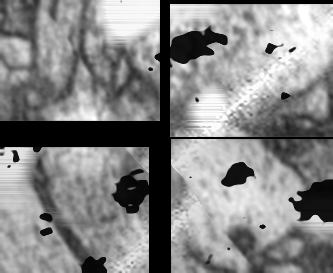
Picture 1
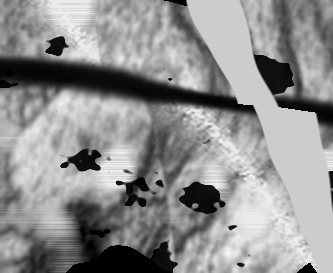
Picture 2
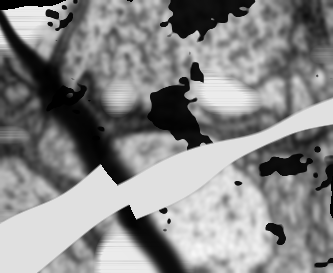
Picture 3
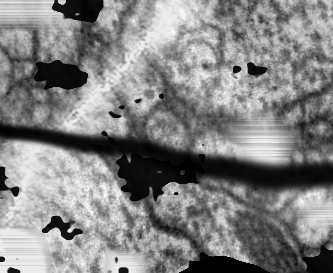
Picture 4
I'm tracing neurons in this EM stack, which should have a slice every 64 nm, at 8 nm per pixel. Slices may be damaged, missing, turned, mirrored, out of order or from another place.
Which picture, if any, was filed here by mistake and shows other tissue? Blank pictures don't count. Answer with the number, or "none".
none

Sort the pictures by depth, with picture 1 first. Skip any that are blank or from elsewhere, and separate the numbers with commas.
1, 4, 3, 2

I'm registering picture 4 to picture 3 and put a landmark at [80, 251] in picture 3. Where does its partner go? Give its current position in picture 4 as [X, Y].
[103, 174]

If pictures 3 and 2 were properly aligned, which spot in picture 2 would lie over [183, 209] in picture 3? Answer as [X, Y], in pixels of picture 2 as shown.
[101, 121]

